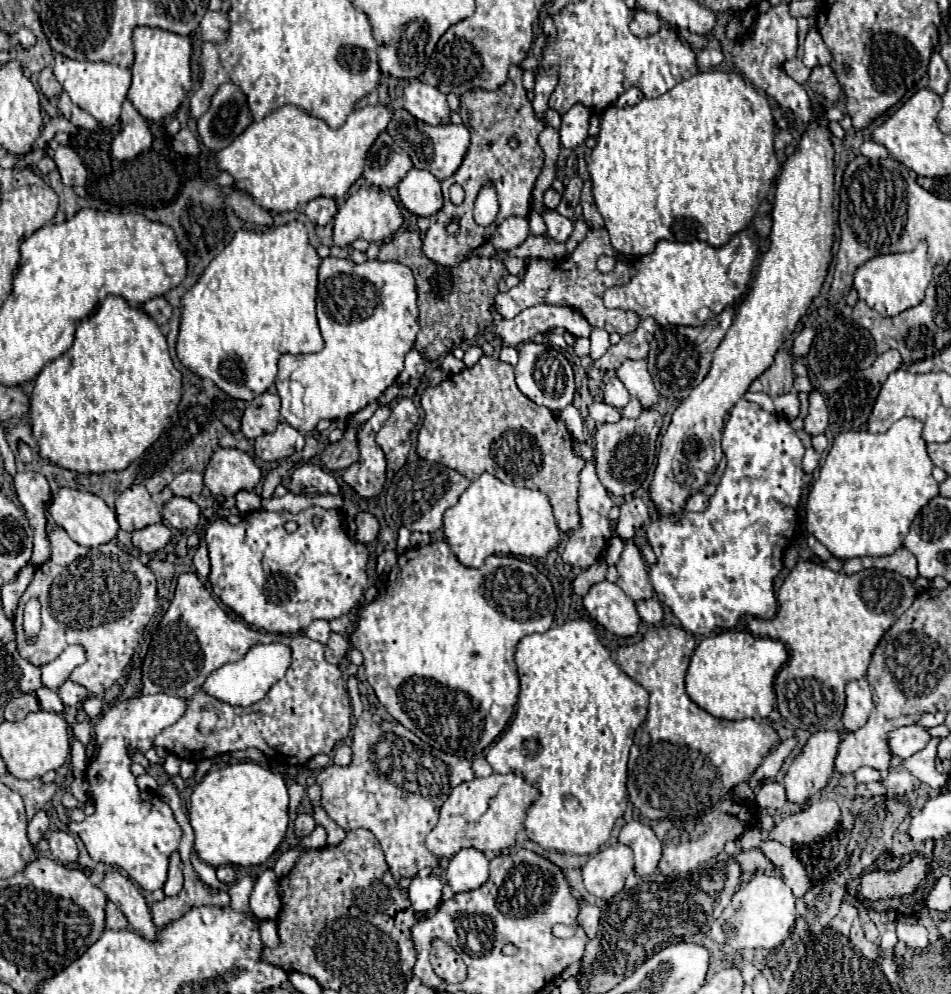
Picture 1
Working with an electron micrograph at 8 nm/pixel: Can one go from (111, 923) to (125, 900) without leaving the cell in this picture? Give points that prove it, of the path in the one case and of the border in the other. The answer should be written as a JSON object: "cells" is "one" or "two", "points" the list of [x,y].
{"cells":"two","points":[[107,901],[112,901],[124,913],[124,916],[126,916],[126,918],[128,919],[130,928]]}

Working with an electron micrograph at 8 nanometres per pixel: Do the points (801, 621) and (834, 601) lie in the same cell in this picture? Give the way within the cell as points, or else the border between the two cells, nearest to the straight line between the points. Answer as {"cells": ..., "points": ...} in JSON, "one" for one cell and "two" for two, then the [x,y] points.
{"cells":"one","points":[[820,621]]}

